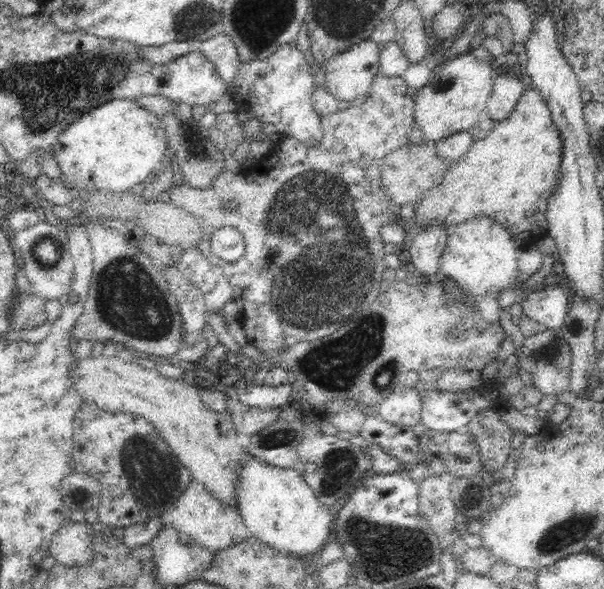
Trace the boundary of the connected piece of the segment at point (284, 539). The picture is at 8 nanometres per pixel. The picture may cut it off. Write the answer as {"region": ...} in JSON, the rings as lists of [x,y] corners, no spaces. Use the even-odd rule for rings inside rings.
{"region":[[[249,453],[249,459],[237,473],[240,478],[236,486],[236,509],[250,536],[294,557],[322,551],[332,538],[334,516],[330,508],[322,506],[298,471],[272,466]]]}

